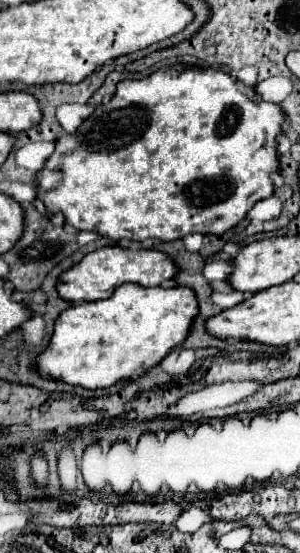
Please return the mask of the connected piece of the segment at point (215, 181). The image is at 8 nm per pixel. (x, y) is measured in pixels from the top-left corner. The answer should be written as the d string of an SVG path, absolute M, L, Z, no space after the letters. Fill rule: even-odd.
M176 65L168 69L158 69L156 73L144 79L124 79L118 83L114 97L108 103L98 105L92 111L92 115L84 119L74 133L62 133L56 139L54 153L46 159L44 167L36 173L36 199L44 203L48 217L62 211L64 225L70 225L76 231L96 231L98 235L108 237L112 241L120 241L120 239L174 241L174 239L186 237L188 233L222 235L230 227L238 225L246 217L248 209L252 209L254 203L274 193L270 173L274 173L280 167L278 153L276 153L276 135L282 131L282 123L284 123L284 113L276 103L258 101L252 87L244 87L240 81L236 81L234 77L218 69Z

